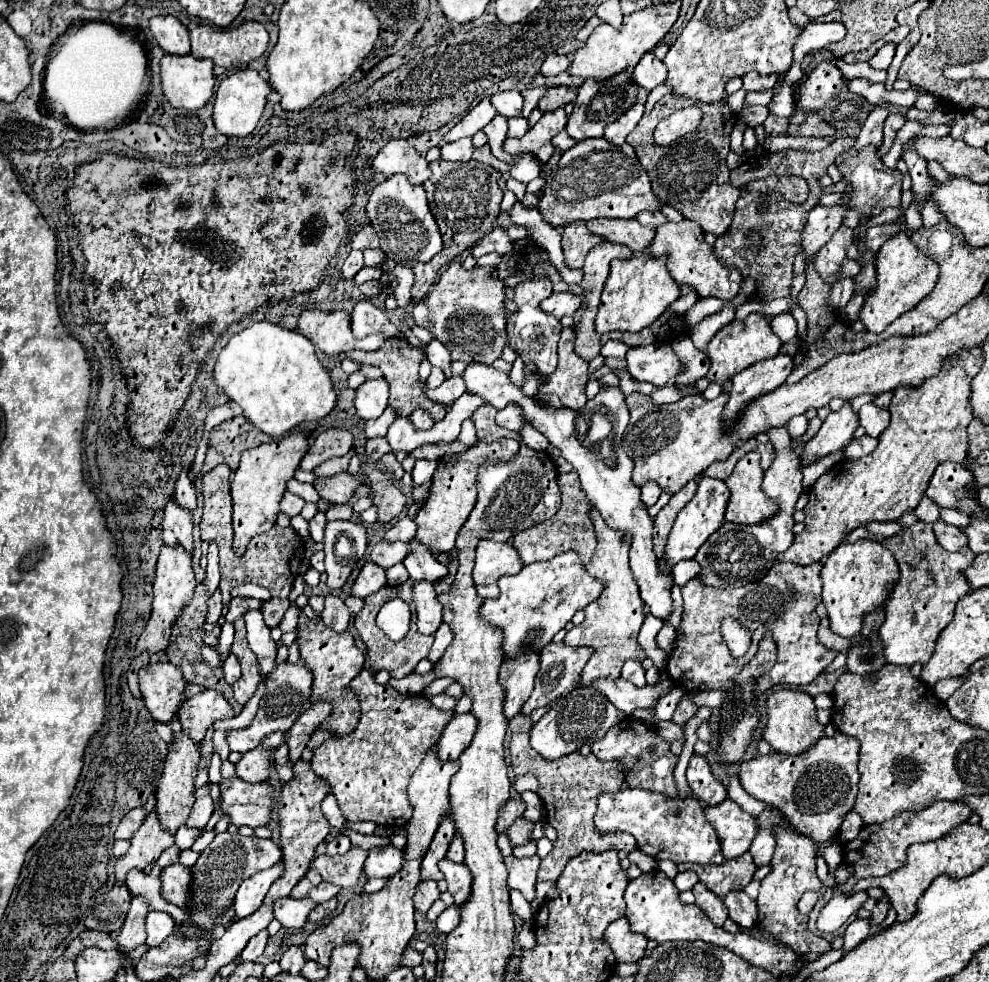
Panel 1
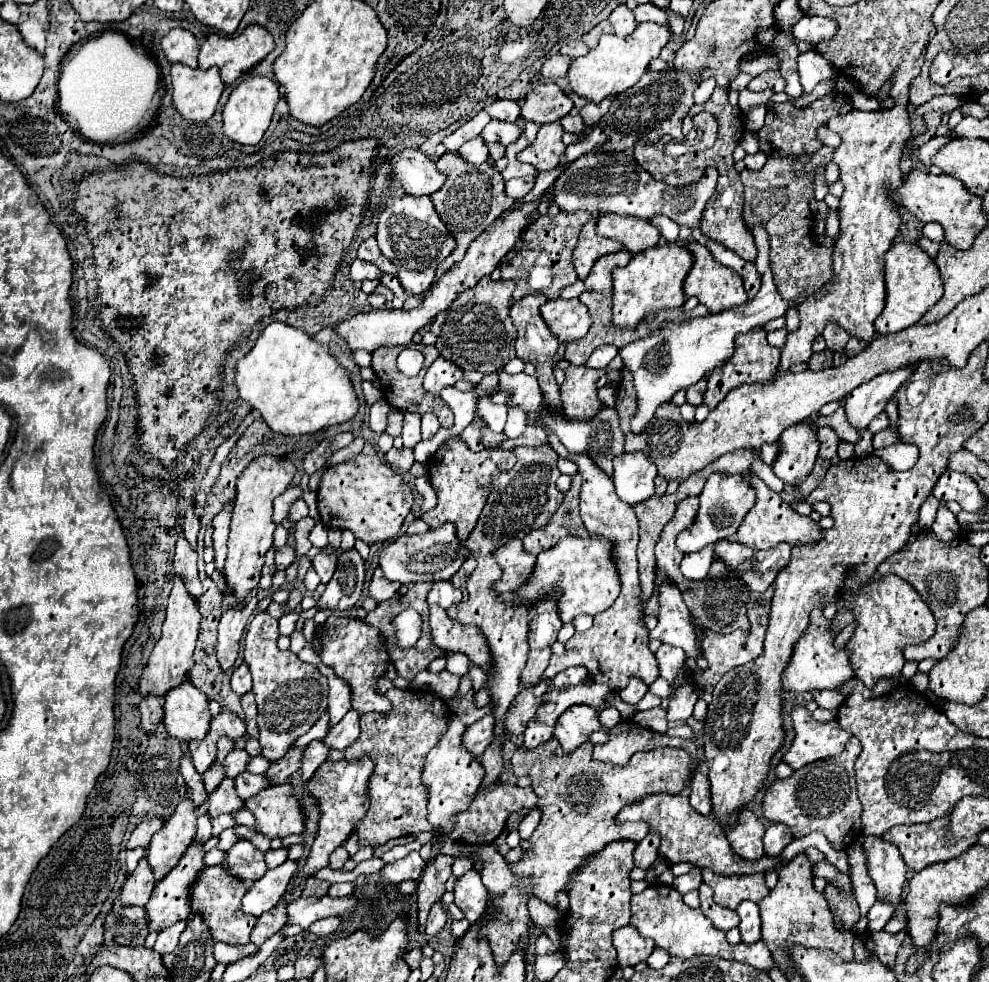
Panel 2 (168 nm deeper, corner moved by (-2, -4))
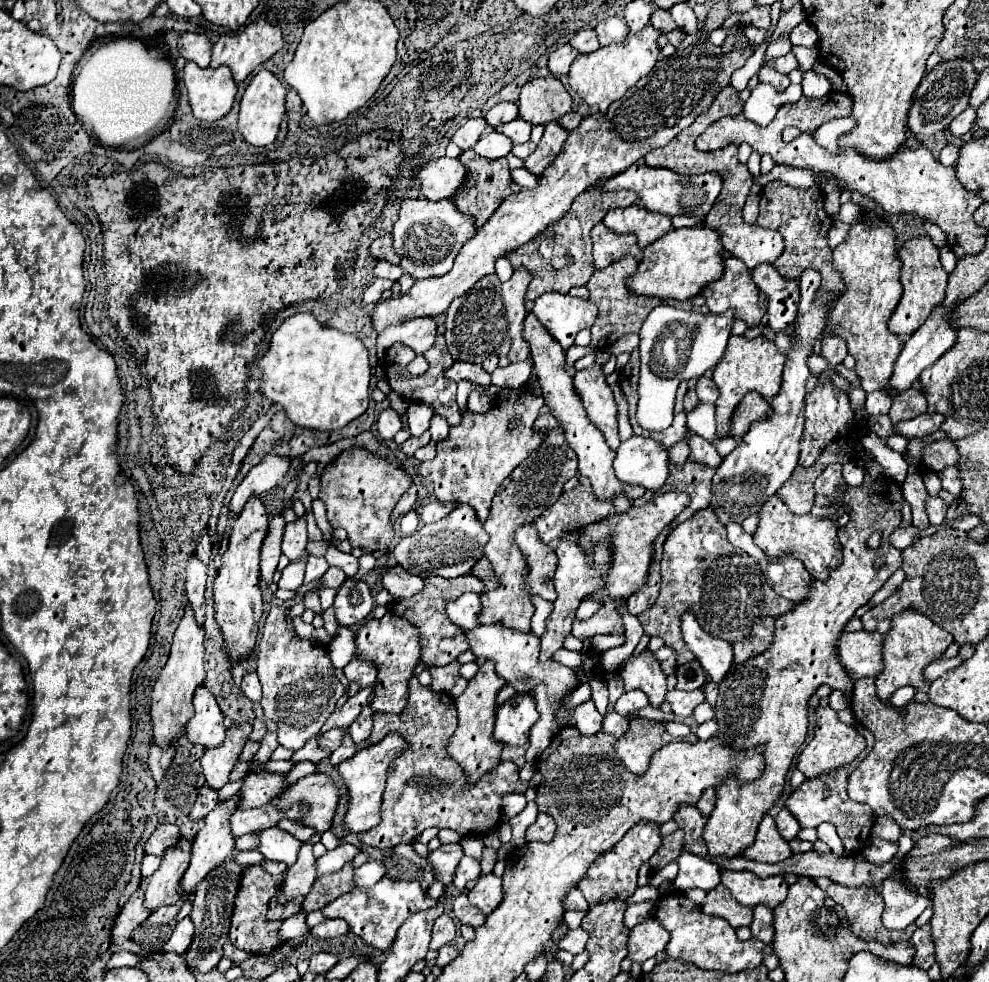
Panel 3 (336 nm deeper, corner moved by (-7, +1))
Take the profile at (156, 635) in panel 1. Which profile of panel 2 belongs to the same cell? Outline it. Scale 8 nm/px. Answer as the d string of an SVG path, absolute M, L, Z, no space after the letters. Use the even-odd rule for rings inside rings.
M180 577L174 579L174 587L170 593L170 601L166 607L166 621L162 627L162 637L156 643L148 665L144 667L142 679L140 679L140 695L156 695L156 697L166 697L166 693L170 689L174 689L176 685L182 685L188 679L188 673L194 665L192 653L194 653L194 645L198 639L198 631L200 631L200 611L196 601L188 595L184 583Z

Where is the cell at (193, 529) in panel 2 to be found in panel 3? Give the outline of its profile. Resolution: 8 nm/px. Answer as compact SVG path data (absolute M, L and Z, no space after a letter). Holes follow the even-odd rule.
M203 530L203 532L201 532L201 540L199 540L199 544L197 544L195 554L197 554L205 564L209 562L209 554L211 554L211 538L209 538L207 530Z

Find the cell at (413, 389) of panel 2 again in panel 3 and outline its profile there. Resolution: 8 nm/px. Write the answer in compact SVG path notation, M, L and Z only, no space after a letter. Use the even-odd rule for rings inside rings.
M439 334L439 336L435 338L435 344L425 352L425 360L429 362L429 370L427 370L425 374L413 376L413 374L407 370L407 364L409 364L415 356L417 356L417 354L415 354L409 346L405 346L405 344L401 344L401 342L393 344L393 346L385 352L385 374L387 374L387 380L389 380L391 390L397 392L397 394L399 394L403 400L407 400L407 402L425 402L425 404L433 406L433 412L435 412L435 414L441 414L441 416L449 422L449 426L457 426L457 424L461 422L463 414L461 414L461 410L459 410L459 406L457 406L457 402L455 402L457 384L451 382L451 380L445 380L445 376L443 376L443 370L445 370L449 364L455 362L455 360L449 356L449 352L447 352L445 338Z

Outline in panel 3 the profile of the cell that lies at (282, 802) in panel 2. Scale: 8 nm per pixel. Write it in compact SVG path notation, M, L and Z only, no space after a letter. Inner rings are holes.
M311 774L289 784L289 788L285 788L277 796L277 810L289 812L291 806L299 802L301 822L321 834L331 826L337 796L337 788L329 782L325 774Z

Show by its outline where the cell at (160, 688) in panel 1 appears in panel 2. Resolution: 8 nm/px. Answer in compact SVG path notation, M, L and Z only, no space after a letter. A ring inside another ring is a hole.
M190 681L168 691L164 703L164 725L170 737L176 737L182 743L200 741L208 735L210 719L208 697Z

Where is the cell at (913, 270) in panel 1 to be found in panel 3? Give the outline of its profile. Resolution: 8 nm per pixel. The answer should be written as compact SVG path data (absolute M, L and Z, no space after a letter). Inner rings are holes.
M929 238L907 240L899 248L899 260L903 262L903 268L901 268L903 296L889 320L889 330L897 336L899 334L911 336L923 324L923 320L929 318L931 310L943 302L945 288L947 288L947 272L939 262L939 248Z

